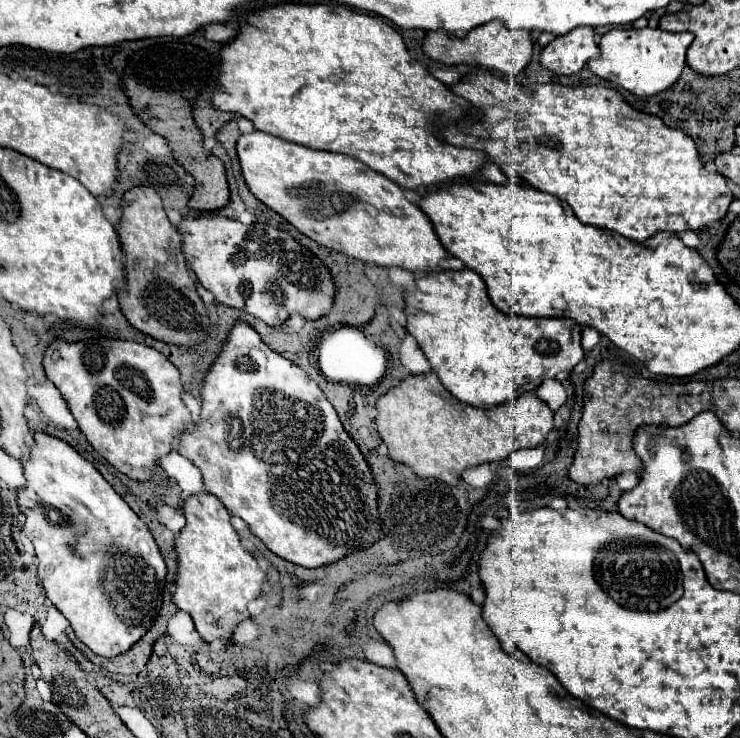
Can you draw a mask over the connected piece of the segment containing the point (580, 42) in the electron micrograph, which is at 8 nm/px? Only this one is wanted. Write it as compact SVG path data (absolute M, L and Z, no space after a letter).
M581 26L549 42L541 52L541 66L557 74L571 76L577 74L591 58L597 56L601 54L595 42L593 28Z

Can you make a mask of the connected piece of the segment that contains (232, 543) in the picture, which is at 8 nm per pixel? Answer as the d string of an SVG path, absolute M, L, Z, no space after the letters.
M213 494L185 498L183 512L187 524L179 532L175 544L179 556L179 578L173 602L179 610L189 612L197 632L207 644L215 640L231 642L235 626L249 618L247 604L263 594L267 574L259 568L257 560L243 550L239 534L229 522L229 512Z

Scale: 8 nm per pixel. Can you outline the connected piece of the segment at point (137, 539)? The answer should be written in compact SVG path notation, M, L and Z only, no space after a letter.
M35 434L35 448L31 448L29 460L23 464L27 486L17 494L17 502L25 506L23 532L35 546L39 560L39 580L47 592L47 598L55 608L67 616L75 636L103 658L117 658L153 626L163 602L163 588L167 578L165 560L141 518L129 508L129 504L109 486L109 482L67 442L41 434Z

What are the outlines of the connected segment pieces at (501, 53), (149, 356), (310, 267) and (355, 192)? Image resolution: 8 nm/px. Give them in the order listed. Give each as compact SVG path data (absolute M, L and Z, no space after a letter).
M493 20L487 22L483 26L473 28L465 38L455 38L447 32L435 30L435 32L427 32L425 40L423 40L423 52L443 64L475 64L481 66L485 70L496 70L500 74L507 77L515 77L519 72L523 72L531 60L531 52L533 52L533 40L531 40L531 32L529 30L511 30L505 28L501 22Z
M87 340L87 342L53 342L45 352L45 374L57 386L65 398L71 414L75 416L79 430L87 436L87 442L121 474L137 482L149 482L159 468L157 460L177 448L179 436L193 428L191 412L183 404L183 382L179 370L155 348L129 340Z
M219 214L183 218L179 232L183 236L183 254L191 270L203 288L223 306L247 312L273 328L285 324L291 314L299 314L305 320L319 320L333 308L333 294L337 296L333 276L329 276L323 262L289 232L269 224L245 226Z
M259 130L243 134L237 140L237 156L241 162L243 178L253 194L271 210L281 214L287 222L291 222L299 232L331 250L343 252L361 262L377 264L383 268L397 266L415 274L435 270L441 260L447 258L447 250L441 246L427 214L403 196L401 186L371 170L361 160L345 154L309 150L305 146L275 138L271 134L263 134Z

